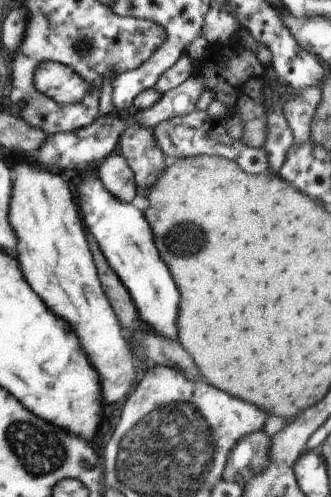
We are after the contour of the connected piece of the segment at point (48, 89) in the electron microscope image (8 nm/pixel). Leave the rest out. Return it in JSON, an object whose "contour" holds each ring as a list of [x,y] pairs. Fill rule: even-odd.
{"contour":[[[49,61],[34,74],[35,87],[57,104],[70,107],[80,100],[92,97],[93,85],[84,82],[69,66]]]}

